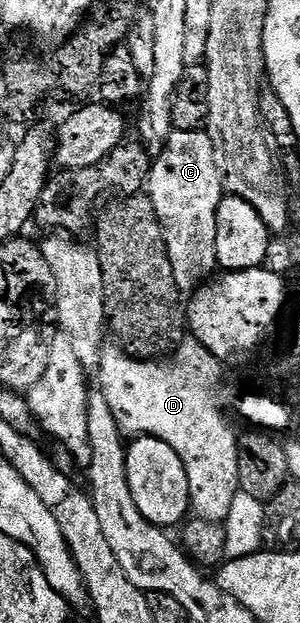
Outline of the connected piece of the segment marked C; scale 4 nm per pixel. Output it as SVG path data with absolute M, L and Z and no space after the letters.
M204 129L174 130L162 146L165 147L161 155L156 155L153 171L149 173L147 197L162 226L175 284L183 292L193 292L218 269L215 232L223 197L221 173L215 164L215 148L211 148L211 140Z

